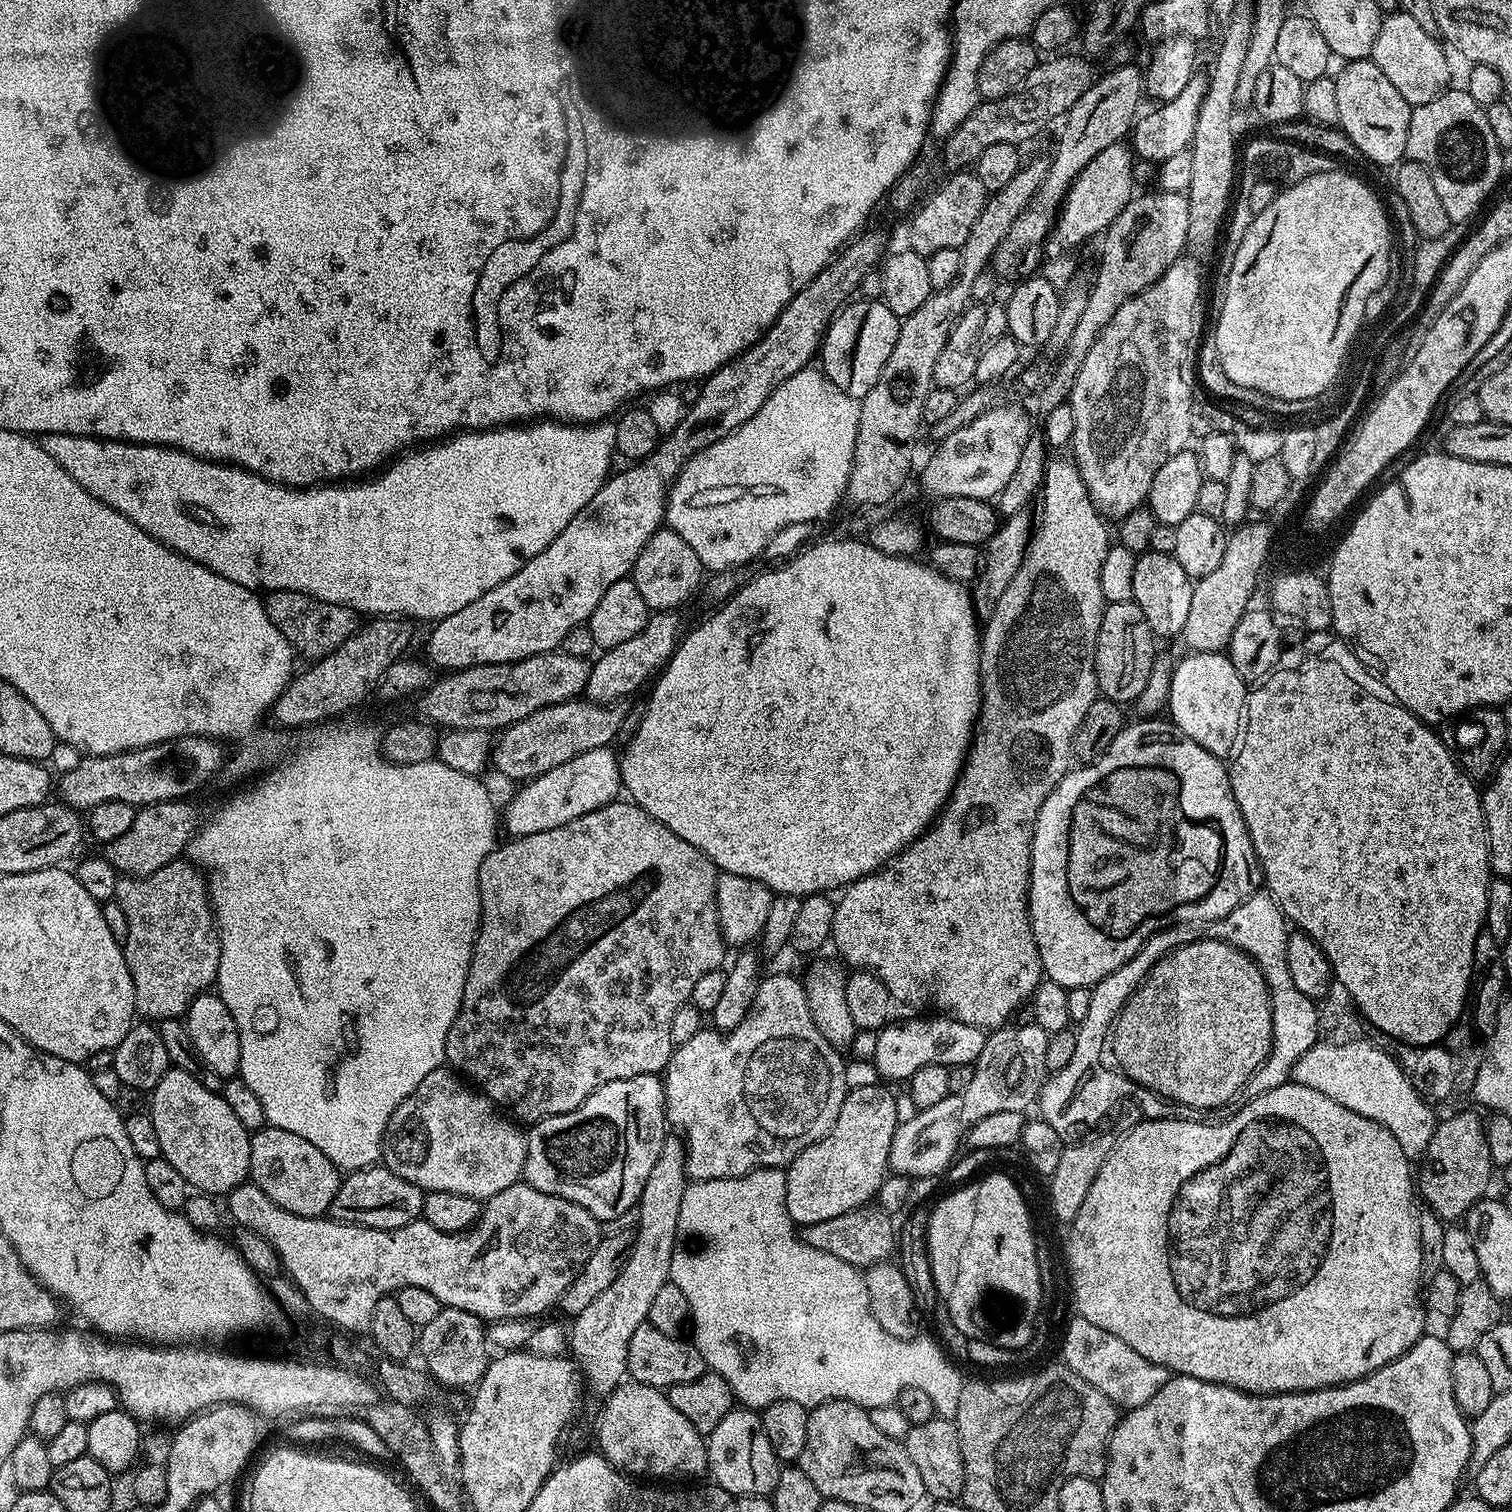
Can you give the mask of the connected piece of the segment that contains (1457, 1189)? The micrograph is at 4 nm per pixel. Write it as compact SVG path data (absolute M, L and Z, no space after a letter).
M1456 1112L1449 1120L1441 1119L1422 1157L1424 1165L1418 1168L1419 1195L1422 1200L1424 1195L1425 1202L1432 1207L1431 1215L1445 1222L1463 1221L1487 1193L1484 1191L1488 1188L1488 1171L1493 1171L1494 1165L1490 1146L1486 1146L1485 1121L1476 1112Z

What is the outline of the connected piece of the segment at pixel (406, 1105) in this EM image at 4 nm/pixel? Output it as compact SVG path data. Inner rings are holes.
M441 1066L426 1077L390 1116L383 1136L383 1165L400 1178L413 1182L425 1192L445 1190L485 1201L501 1193L522 1177L525 1166L527 1135L519 1130L485 1094L466 1083L453 1069Z

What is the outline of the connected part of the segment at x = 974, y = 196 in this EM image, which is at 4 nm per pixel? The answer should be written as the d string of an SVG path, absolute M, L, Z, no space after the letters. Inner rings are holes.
M956 170L949 176L952 177L932 197L929 195L911 213L913 216L908 224L907 247L925 258L934 254L934 250L960 249L970 236L970 230L978 220L978 214L982 214L984 203L990 195L982 182L978 182L975 171Z

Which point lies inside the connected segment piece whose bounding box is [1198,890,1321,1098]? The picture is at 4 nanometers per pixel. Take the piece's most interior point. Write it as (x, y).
(1257, 926)

